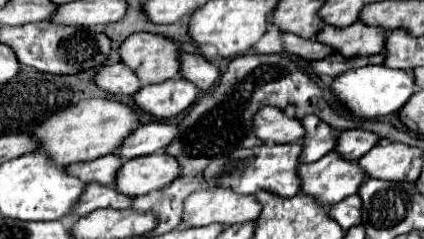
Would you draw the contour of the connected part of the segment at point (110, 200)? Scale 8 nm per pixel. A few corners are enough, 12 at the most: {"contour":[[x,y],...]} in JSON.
{"contour":[[86,185],[70,215],[96,209],[128,209],[130,197],[116,187]]}

